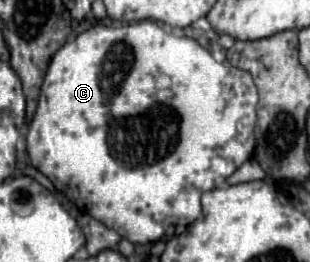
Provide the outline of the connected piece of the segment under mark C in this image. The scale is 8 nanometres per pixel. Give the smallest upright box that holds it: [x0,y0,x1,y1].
[26,17,258,245]

